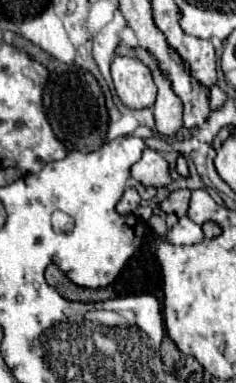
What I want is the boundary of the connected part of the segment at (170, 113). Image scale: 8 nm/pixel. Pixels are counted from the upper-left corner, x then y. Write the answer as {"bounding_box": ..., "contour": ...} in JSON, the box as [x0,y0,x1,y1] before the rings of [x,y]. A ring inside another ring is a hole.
{"bounding_box":[115,43,183,135],"contour":[[[119,43],[115,47],[115,55],[129,55],[129,57],[137,57],[141,59],[153,73],[155,85],[159,89],[157,93],[155,105],[153,105],[153,113],[155,113],[155,131],[161,135],[173,135],[175,131],[179,131],[183,127],[183,101],[175,95],[167,73],[159,67],[157,59],[141,47],[127,47],[125,43]]]}

